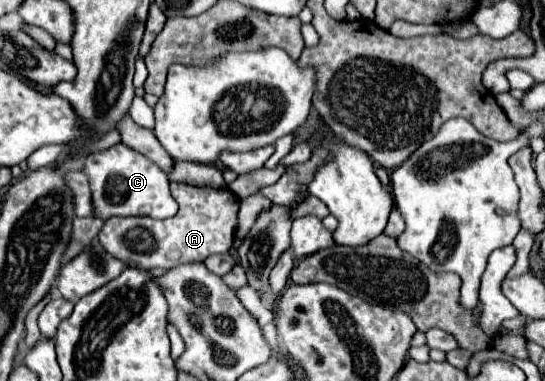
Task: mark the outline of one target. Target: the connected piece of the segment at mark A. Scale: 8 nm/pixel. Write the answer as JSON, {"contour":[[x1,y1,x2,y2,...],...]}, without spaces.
{"contour":[[170,182,171,194,180,204,174,218,152,220,148,216,142,218,110,218,100,230,100,244,104,252,110,256,130,262,136,268,176,268,180,264,204,262,212,254,226,254,234,242,236,218,240,200,226,188,200,188]]}

